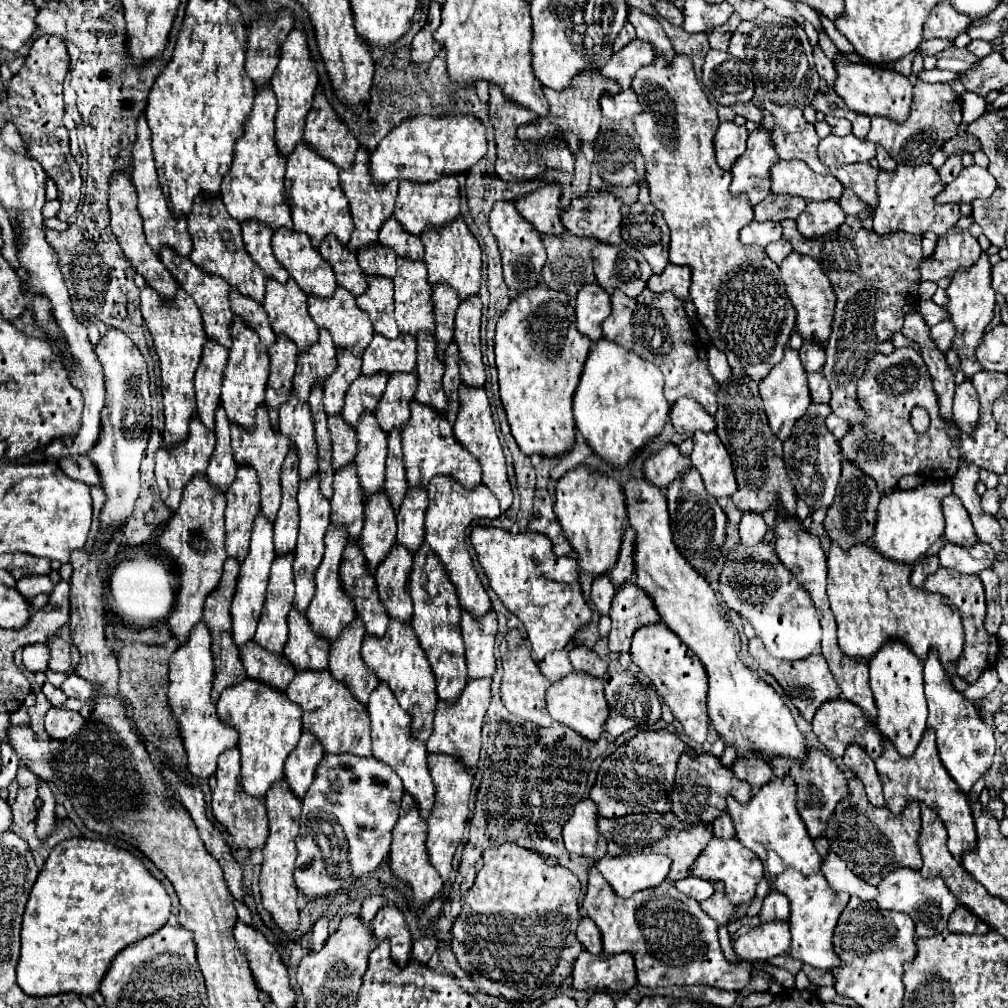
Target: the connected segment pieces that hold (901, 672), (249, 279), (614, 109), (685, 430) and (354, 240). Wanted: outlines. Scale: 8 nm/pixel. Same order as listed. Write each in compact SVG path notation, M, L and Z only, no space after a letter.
M888 642L870 658L870 686L878 708L876 724L880 732L896 746L902 756L912 756L926 730L926 698L924 698L924 662L904 642Z
M200 194L194 200L194 208L188 214L188 232L192 236L190 260L196 266L200 266L202 270L206 270L210 274L222 276L230 286L238 288L242 294L252 296L258 302L262 302L262 298L264 298L264 284L266 284L264 270L260 270L260 266L246 252L244 242L242 242L240 222L236 222L228 214L228 210L226 210L226 206L224 206L220 196Z
M632 88L628 90L622 90L618 92L616 96L612 94L602 94L600 98L600 108L602 108L602 114L610 120L622 120L622 118L630 118L634 116L636 112L642 112L642 104L638 102L636 94Z
M678 398L670 408L670 422L680 434L694 434L696 430L712 432L716 422L710 414L702 410L702 406L692 398Z
M360 148L356 152L356 158L350 166L350 170L340 170L340 184L346 192L346 198L350 202L350 212L354 218L354 234L348 242L350 250L358 250L366 244L374 244L378 240L378 230L384 224L384 220L388 220L394 212L394 200L396 200L396 192L398 192L398 180L392 180L384 186L376 186L372 182L372 174L370 174L370 166L368 166L368 158L370 152L366 148Z

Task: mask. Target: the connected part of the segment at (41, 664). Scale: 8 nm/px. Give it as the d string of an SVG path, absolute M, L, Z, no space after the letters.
M28 644L22 652L24 656L24 666L30 672L40 672L48 668L48 660L50 660L50 648L48 644Z

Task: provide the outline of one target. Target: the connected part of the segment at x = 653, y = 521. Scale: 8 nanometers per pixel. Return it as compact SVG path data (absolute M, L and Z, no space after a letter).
M646 478L642 480L630 480L624 486L626 494L626 508L628 508L628 524L636 532L636 542L634 542L634 578L636 584L646 590L646 594L652 598L660 620L674 630L676 636L680 636L682 642L700 658L708 672L708 716L718 730L718 734L724 738L726 746L734 746L736 752L748 752L750 746L754 746L758 752L762 752L764 758L770 756L786 756L786 758L804 758L806 752L806 742L800 730L794 724L794 718L788 710L788 706L782 702L782 698L774 692L770 684L766 684L756 672L752 672L740 658L740 636L736 626L724 616L714 590L710 588L708 580L702 578L700 572L692 568L692 564L686 562L686 558L680 554L672 540L672 530L670 530L670 514L666 506L664 492L648 482Z

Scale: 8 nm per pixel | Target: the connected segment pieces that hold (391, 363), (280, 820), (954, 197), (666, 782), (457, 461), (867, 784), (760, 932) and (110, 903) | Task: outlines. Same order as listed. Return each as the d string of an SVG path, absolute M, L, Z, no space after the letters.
M374 334L372 342L362 354L362 374L370 376L380 370L386 372L412 372L416 366L416 338L400 334L396 340L388 340Z
M286 778L274 782L274 786L268 790L264 802L266 802L268 820L270 820L270 834L268 834L268 840L262 848L264 862L262 862L262 874L260 874L260 894L262 894L264 908L272 914L276 924L286 934L290 934L298 928L298 908L296 908L298 888L294 884L292 874L294 874L294 862L296 862L296 844L294 844L294 840L296 840L298 828L300 828L302 802L290 790Z
M976 164L966 166L954 182L946 184L946 188L938 194L936 202L972 202L974 198L988 198L996 190L994 176Z
M666 728L638 732L632 740L618 746L600 764L596 784L590 790L590 800L600 806L600 816L620 818L640 812L670 812L668 790L674 790L676 762L684 750L686 744L678 738L678 734Z
M410 402L410 418L402 426L402 448L404 448L404 466L408 486L428 486L434 474L448 474L456 478L464 488L474 488L482 482L480 462L454 438L452 426L446 414L440 414L432 406L422 406L420 402Z
M852 744L848 746L848 750L844 752L844 764L848 768L854 770L854 774L862 780L864 788L866 788L866 794L870 798L870 802L874 806L884 806L884 796L882 796L882 786L880 786L880 778L876 774L876 768L874 768L874 760L866 754L866 750L858 744Z
M770 920L754 926L750 932L742 934L734 942L734 950L740 960L756 962L756 960L770 960L782 952L788 952L788 922L784 920Z
M68 838L50 852L30 892L22 920L22 952L16 970L18 986L30 996L54 996L64 992L94 994L116 954L158 932L168 918L170 896L146 870L142 860L104 840Z

